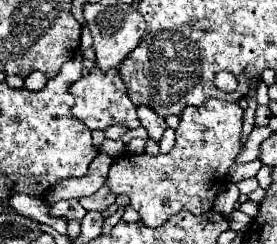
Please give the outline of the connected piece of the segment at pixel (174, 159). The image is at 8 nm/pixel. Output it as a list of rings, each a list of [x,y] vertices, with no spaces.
[[[208,99],[208,107],[186,107],[180,115],[180,125],[176,129],[176,145],[168,153],[160,155],[120,155],[106,177],[106,185],[112,193],[128,193],[130,205],[140,213],[146,227],[160,227],[172,215],[186,209],[192,215],[208,213],[222,185],[228,179],[228,169],[234,165],[238,153],[242,151],[242,115],[244,109],[238,103],[226,99]]]

